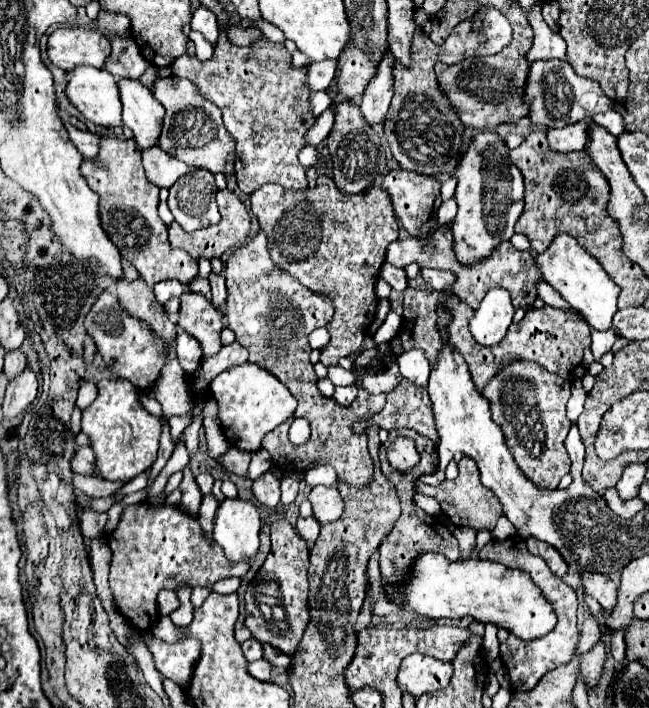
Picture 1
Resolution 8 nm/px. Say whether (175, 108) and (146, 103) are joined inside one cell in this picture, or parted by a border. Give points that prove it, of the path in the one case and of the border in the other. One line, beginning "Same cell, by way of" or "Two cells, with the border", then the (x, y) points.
Two cells, with the border (151, 87), (154, 98), (165, 108), (162, 131), (157, 145)

